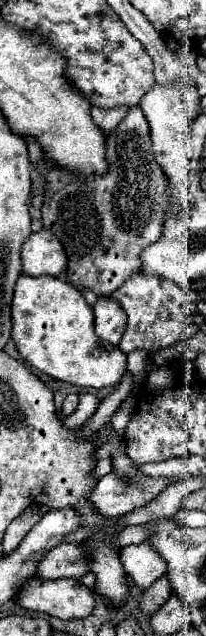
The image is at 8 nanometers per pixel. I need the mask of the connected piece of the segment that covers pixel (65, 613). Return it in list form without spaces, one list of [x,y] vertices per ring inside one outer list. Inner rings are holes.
[[[30,578],[30,582],[26,582],[24,590],[20,592],[18,604],[26,610],[34,610],[34,612],[44,612],[50,616],[56,616],[60,620],[84,620],[92,614],[94,610],[94,594],[90,588],[86,588],[80,580],[72,580],[72,578],[62,578],[62,580],[46,580],[40,582],[38,578]]]

